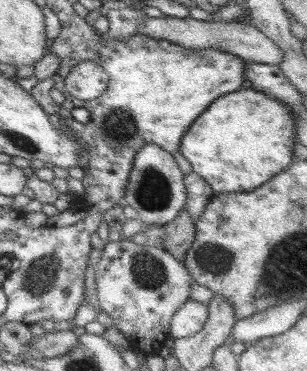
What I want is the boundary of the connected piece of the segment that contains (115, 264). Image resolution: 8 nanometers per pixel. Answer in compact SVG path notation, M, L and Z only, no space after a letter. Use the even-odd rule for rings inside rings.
M132 239L110 241L102 249L101 260L95 267L95 277L99 305L129 341L131 350L151 355L159 353L164 345L170 344L170 323L173 314L190 299L190 287L194 281L182 261L175 259L175 256L169 255L161 247L137 245Z

